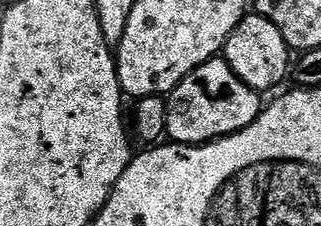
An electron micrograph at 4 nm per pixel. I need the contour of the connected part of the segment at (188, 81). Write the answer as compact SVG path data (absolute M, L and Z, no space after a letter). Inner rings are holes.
M214 57L199 65L190 75L183 77L175 90L167 96L166 136L174 143L211 143L242 131L255 121L263 110L262 96L254 87L248 87L226 63Z

